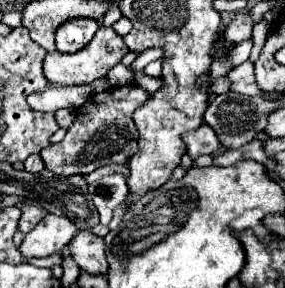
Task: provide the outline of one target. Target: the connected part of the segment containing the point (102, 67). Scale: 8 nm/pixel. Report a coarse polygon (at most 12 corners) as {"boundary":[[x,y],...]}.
{"boundary":[[101,26],[75,54],[47,52],[51,84],[89,84],[127,54],[123,38]]}

